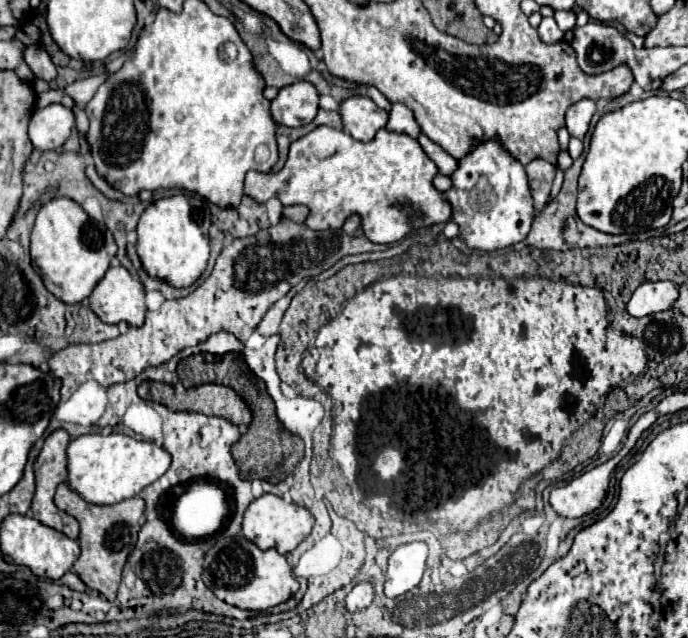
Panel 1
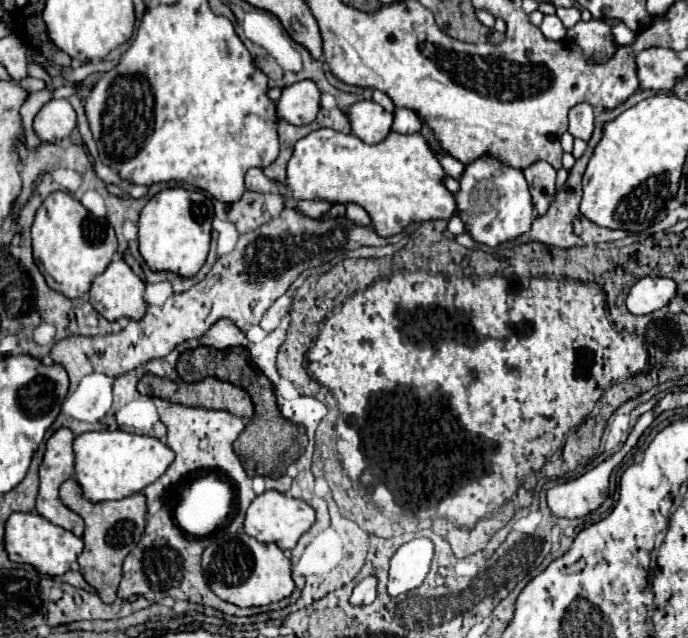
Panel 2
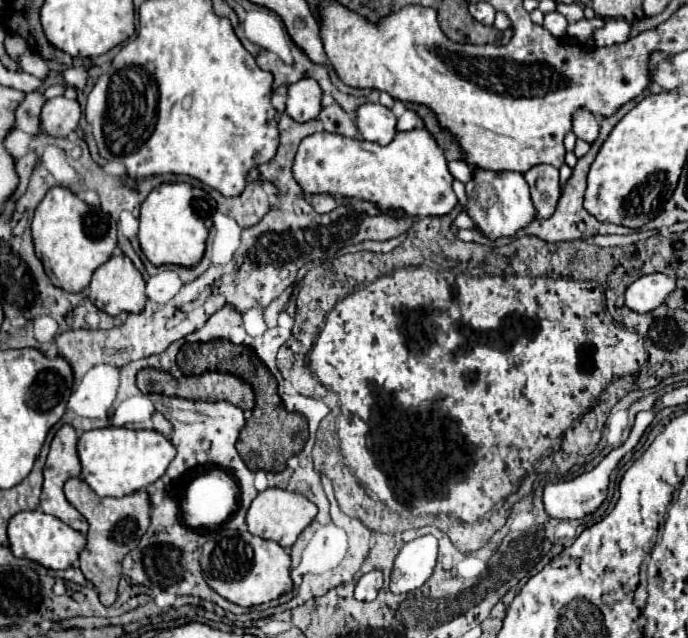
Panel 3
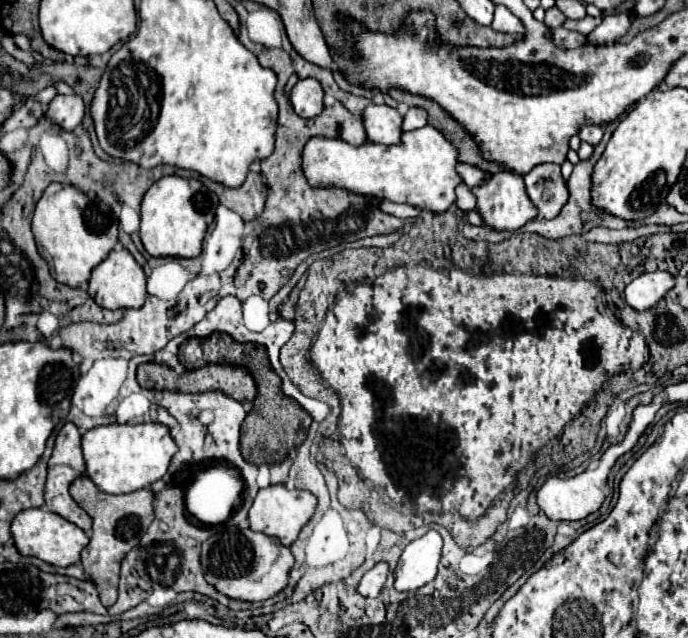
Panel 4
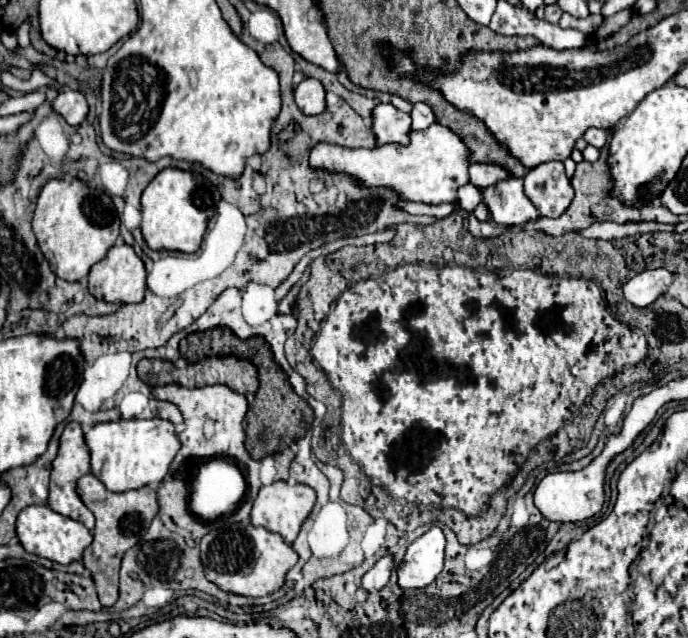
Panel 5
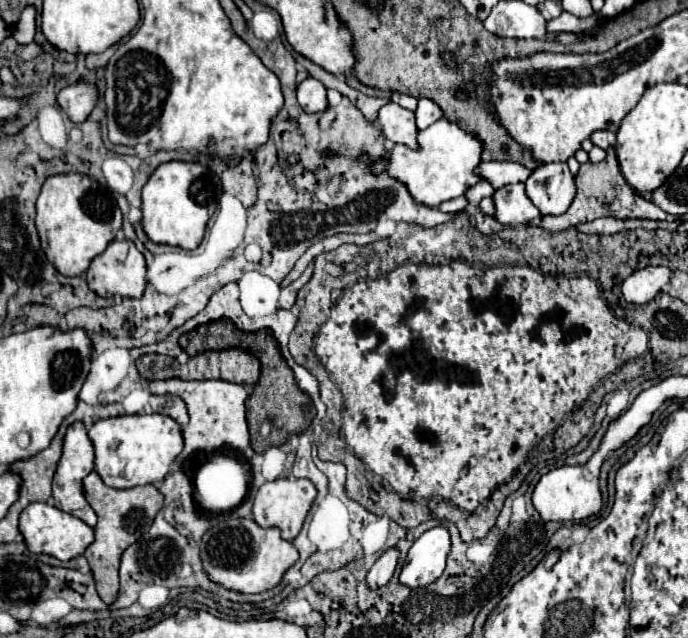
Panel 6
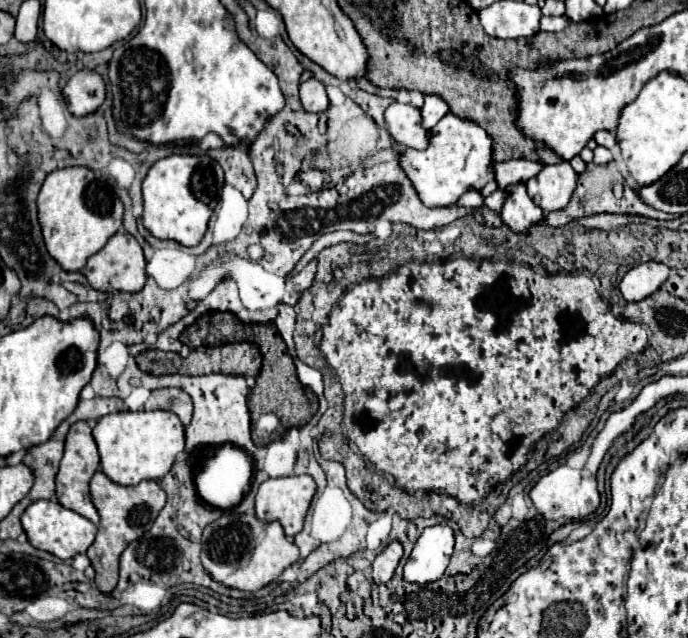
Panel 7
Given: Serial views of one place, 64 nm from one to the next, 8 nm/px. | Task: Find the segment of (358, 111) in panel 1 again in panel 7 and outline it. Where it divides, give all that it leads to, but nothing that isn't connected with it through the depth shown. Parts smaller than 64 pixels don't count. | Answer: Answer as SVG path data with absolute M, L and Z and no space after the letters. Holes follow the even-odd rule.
M392 102L384 112L386 130L400 146L424 150L428 146L428 130L422 128L420 110L410 104Z

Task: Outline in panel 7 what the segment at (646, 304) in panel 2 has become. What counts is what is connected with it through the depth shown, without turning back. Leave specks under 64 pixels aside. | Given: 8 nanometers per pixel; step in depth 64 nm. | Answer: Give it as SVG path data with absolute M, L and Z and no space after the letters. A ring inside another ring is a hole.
M646 262L632 268L620 282L620 292L628 302L640 302L654 294L666 280L670 268L658 262Z

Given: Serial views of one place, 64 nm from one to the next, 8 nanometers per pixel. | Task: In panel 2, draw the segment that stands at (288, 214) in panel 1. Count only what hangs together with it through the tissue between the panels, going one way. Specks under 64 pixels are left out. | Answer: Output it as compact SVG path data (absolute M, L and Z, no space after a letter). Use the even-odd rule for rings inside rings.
M300 200L300 202L296 202L296 210L304 216L310 216L310 218L320 218L328 208L330 208L330 202L326 202L326 200L320 200L320 202Z

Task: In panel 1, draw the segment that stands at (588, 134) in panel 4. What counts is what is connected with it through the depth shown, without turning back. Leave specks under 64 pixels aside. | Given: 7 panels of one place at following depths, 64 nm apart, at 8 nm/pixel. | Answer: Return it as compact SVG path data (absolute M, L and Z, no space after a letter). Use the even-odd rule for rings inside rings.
M590 98L578 100L566 110L566 128L570 136L580 138L580 140L586 136L594 110L596 110L596 102Z

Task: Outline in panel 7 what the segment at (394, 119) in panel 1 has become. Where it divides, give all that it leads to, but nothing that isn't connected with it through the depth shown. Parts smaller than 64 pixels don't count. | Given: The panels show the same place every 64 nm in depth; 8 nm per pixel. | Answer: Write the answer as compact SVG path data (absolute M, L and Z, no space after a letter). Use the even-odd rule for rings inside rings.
M432 94L432 96L424 96L424 106L420 108L420 112L422 112L422 126L432 128L442 116L450 112L450 108L442 98Z

